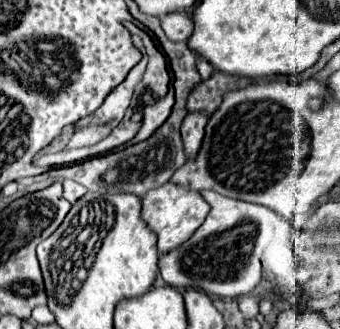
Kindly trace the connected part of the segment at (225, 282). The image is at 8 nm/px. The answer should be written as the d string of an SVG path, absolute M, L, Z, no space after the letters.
M211 190L201 192L201 196L211 206L211 212L183 246L161 256L161 276L175 288L199 288L219 298L245 296L261 282L259 256L263 244L271 242L275 236L287 236L289 222L261 204L233 200Z

